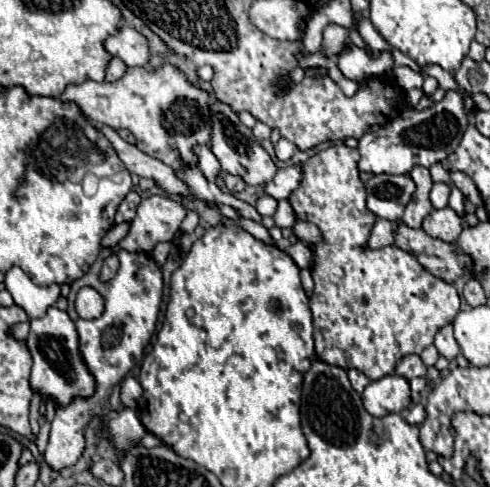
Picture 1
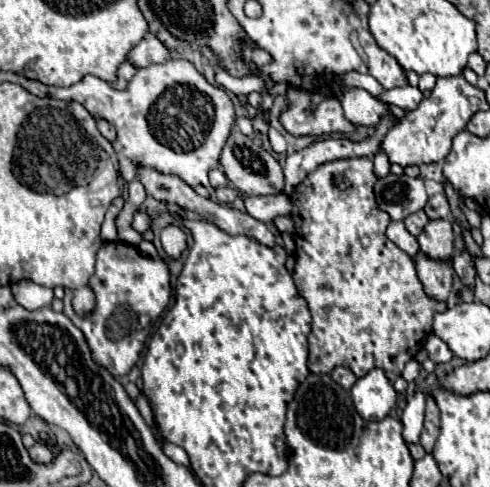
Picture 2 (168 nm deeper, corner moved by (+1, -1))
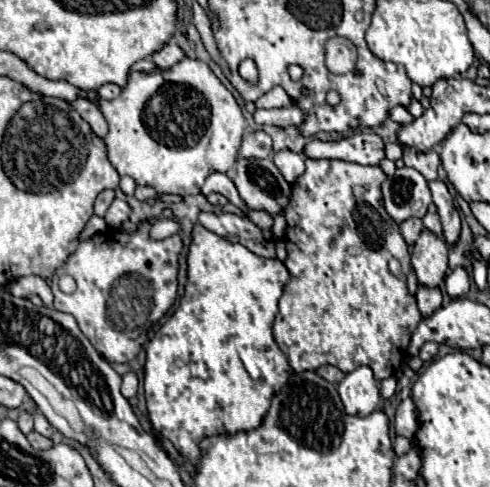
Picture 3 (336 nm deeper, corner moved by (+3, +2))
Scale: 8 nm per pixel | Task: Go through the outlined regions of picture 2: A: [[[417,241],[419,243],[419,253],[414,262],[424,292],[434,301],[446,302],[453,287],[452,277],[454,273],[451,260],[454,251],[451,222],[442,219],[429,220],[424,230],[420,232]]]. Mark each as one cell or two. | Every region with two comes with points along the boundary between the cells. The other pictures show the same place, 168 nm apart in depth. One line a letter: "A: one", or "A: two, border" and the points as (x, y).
A: two, border (419, 252), (434, 261), (450, 260)

